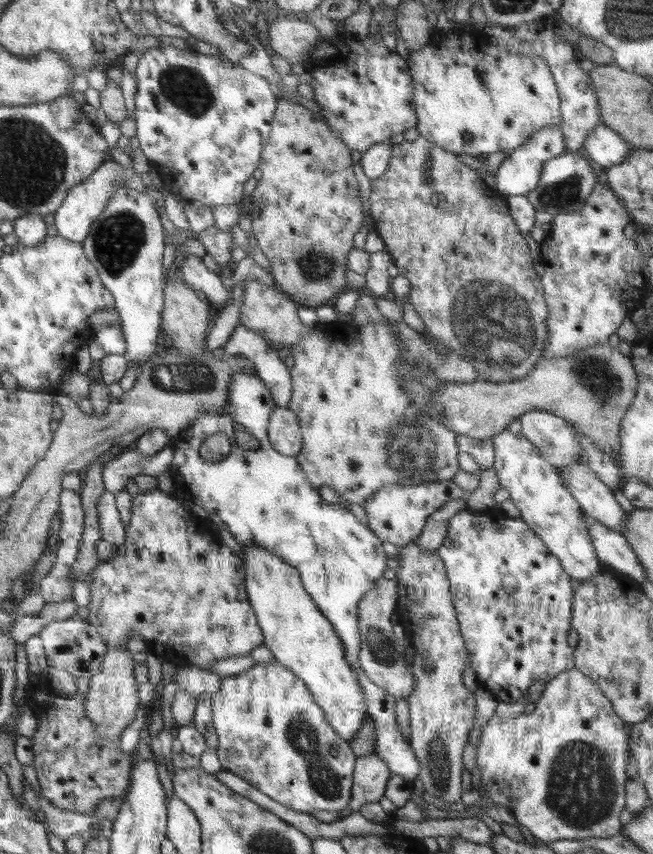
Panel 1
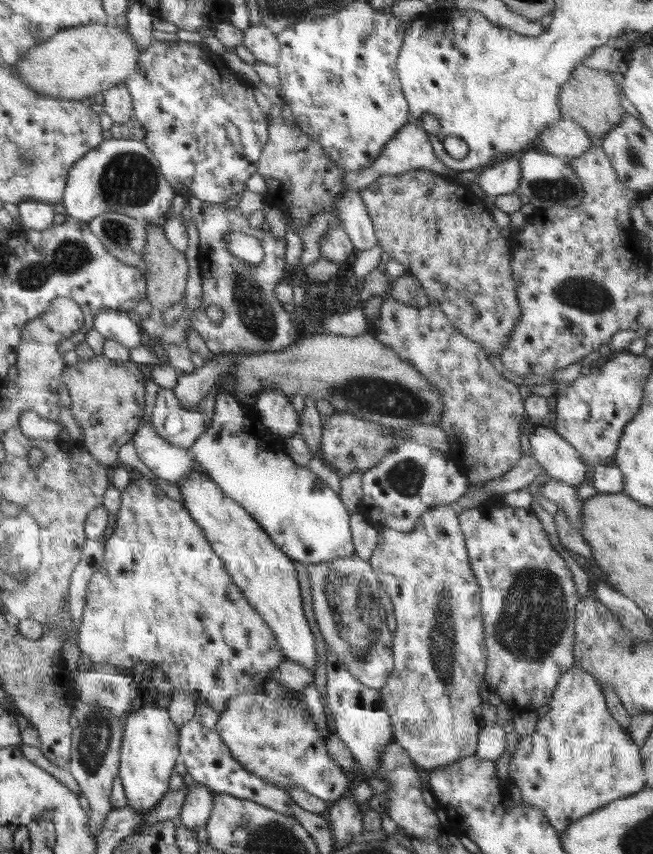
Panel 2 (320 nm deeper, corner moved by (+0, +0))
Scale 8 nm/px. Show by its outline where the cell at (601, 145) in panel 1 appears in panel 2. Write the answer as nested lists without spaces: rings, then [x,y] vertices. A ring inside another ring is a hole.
[[[564,117],[560,122],[551,124],[538,138],[543,150],[561,159],[580,156],[587,148],[600,143],[600,140],[588,136],[574,120]]]

